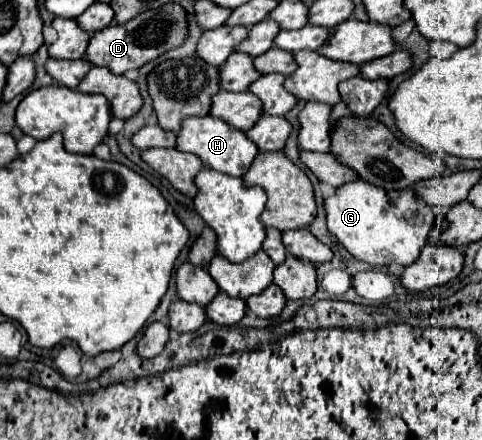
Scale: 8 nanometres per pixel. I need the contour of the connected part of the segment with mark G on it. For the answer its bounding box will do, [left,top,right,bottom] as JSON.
[324,180,436,266]

